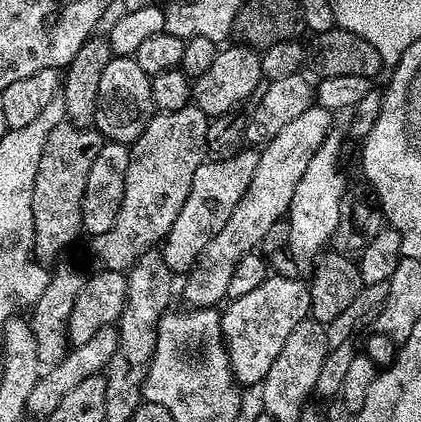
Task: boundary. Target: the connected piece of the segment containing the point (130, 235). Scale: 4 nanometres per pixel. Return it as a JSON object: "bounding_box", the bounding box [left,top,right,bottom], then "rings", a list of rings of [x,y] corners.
{"bounding_box":[89,103,210,270],"rings":[[[189,103],[176,111],[155,112],[144,127],[144,135],[130,146],[128,175],[124,179],[124,203],[120,215],[104,235],[89,238],[90,253],[102,269],[129,270],[149,249],[166,240],[184,199],[192,191],[192,175],[207,160],[206,136],[210,118],[198,106]]]}

